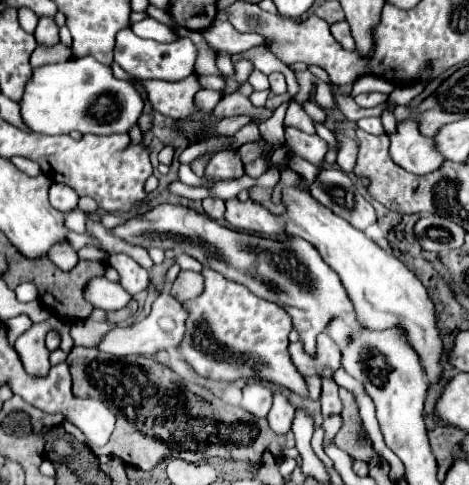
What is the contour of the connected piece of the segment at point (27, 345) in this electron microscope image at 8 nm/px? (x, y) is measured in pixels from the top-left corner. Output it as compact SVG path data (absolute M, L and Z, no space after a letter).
M52 315L45 323L37 323L31 326L29 331L25 331L17 341L17 353L21 361L25 363L27 373L31 375L45 375L49 371L49 349L45 347L45 335L55 329L59 331L61 339L61 349L69 353L73 349L73 339L70 335L71 323L63 319L58 319L57 315Z

